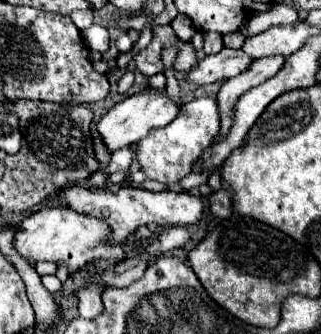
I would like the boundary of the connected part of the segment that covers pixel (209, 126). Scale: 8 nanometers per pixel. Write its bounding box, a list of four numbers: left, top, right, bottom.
[89,99,219,187]

